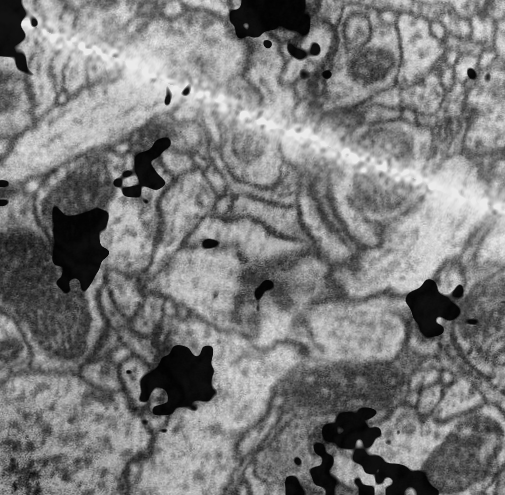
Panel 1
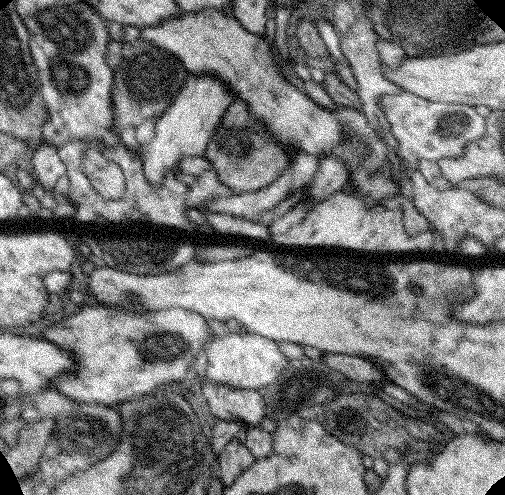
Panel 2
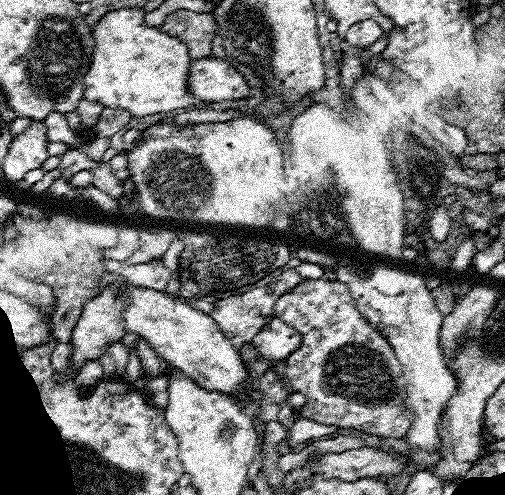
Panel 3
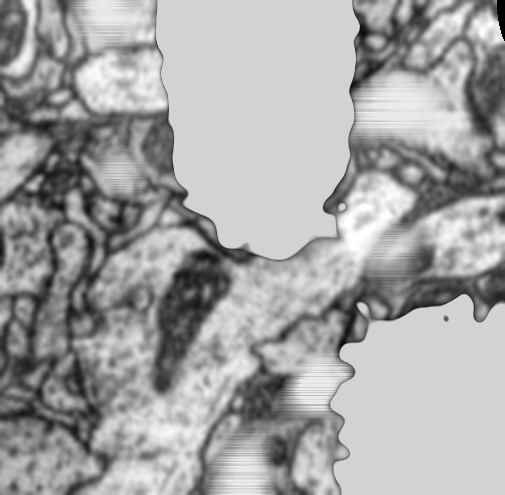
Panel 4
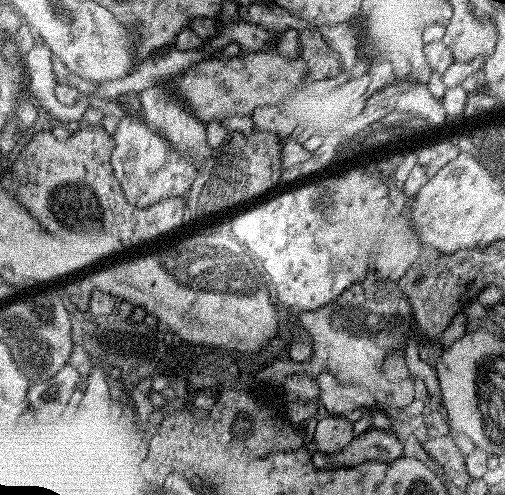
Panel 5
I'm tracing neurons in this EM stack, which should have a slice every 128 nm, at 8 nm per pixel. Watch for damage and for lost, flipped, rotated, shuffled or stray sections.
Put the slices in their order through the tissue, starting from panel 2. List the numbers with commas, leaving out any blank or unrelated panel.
2, 4, 1, 3, 5

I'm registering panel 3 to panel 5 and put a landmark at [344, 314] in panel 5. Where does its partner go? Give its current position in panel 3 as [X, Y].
[276, 98]

